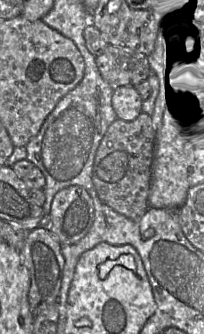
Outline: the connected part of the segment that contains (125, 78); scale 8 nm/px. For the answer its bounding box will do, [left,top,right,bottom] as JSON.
[96,44,151,90]

